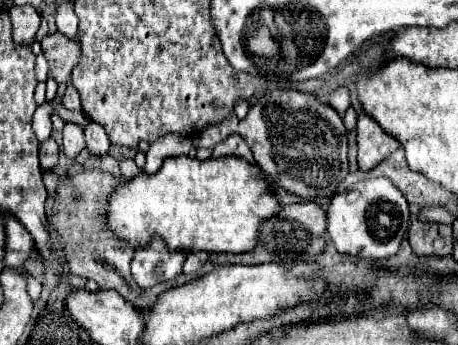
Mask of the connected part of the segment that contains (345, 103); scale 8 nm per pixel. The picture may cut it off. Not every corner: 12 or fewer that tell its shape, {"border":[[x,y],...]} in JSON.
{"border":[[339,87],[327,103],[343,117],[351,105],[349,89]]}

